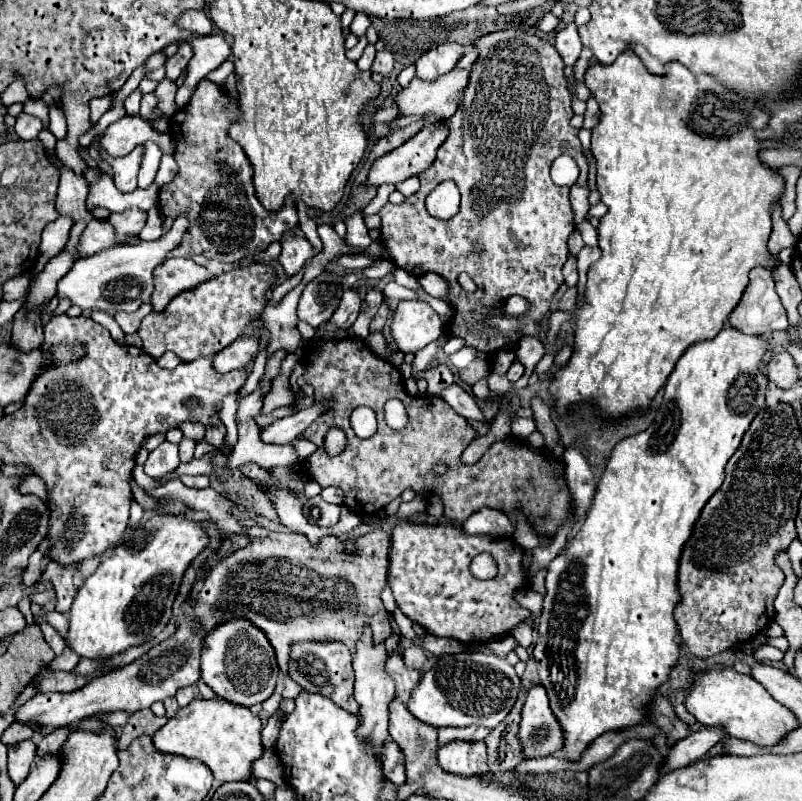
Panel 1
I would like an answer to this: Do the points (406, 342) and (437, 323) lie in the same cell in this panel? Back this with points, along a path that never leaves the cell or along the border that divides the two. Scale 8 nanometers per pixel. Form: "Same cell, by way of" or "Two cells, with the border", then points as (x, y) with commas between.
Same cell, by way of (408, 343), (424, 337)

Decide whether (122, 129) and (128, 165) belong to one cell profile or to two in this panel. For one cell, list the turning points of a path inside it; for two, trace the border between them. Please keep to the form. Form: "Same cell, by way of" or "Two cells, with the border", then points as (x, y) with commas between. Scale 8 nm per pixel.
Two cells, with the border (100, 142), (107, 153), (115, 158), (128, 156), (136, 147), (142, 145)

